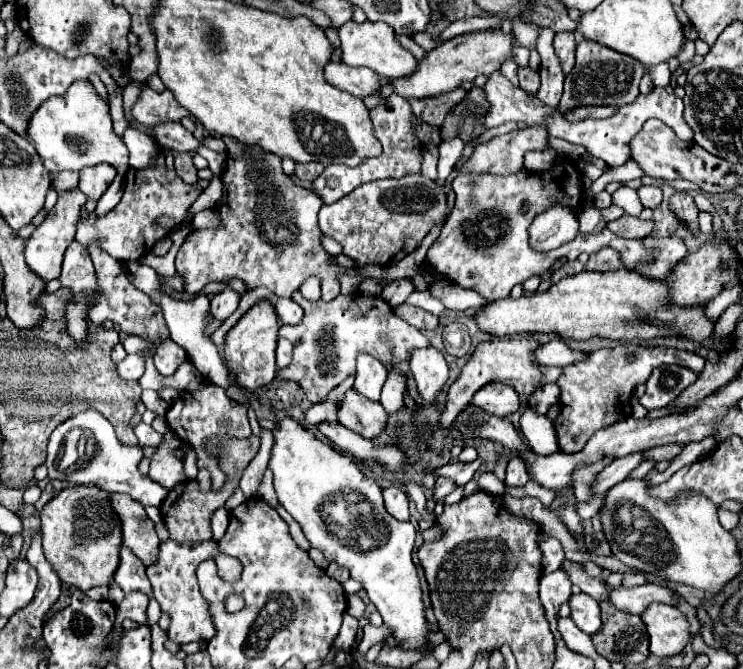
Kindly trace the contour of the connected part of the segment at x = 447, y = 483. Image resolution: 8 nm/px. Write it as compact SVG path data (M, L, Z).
M438 477L436 483L434 483L434 489L432 489L432 499L434 499L434 501L442 501L442 499L444 499L446 495L450 495L454 489L456 489L456 485L454 485L450 479Z

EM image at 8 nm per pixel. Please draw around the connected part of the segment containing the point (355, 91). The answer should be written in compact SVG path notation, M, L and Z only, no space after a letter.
M330 61L324 67L324 77L330 85L348 91L360 99L378 91L378 75L368 67L348 67L344 63Z

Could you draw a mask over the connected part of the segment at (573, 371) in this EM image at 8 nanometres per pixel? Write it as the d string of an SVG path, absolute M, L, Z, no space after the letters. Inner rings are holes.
M616 345L612 349L600 349L588 355L586 361L568 365L562 369L556 381L562 389L560 413L554 419L554 429L558 435L558 445L564 453L576 453L584 443L600 429L612 423L624 421L632 413L632 393L640 383L646 383L652 369L662 363L678 363L700 373L704 369L704 359L692 351L680 351L670 347L644 347L644 345Z

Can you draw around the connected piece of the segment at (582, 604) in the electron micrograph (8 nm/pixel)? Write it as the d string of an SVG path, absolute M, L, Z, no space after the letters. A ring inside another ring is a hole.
M578 593L578 595L572 595L568 599L568 605L570 605L570 619L588 635L596 633L600 629L600 607L598 607L598 601L592 599L590 595L586 593Z

